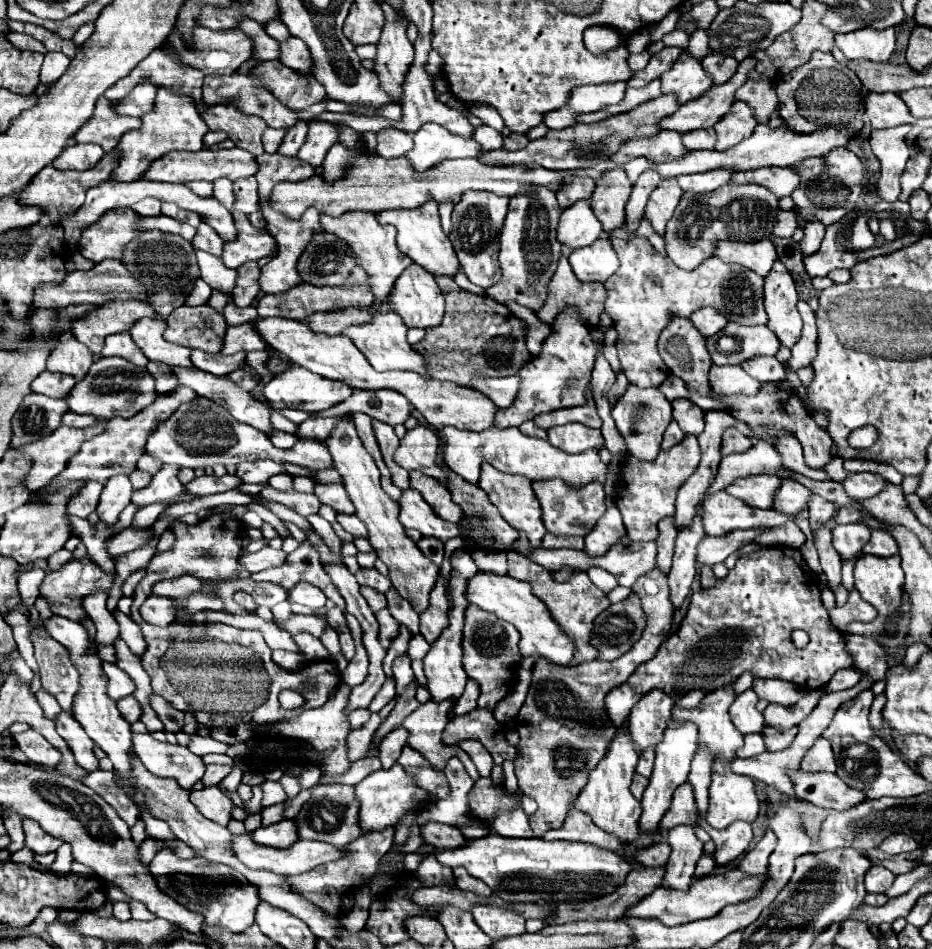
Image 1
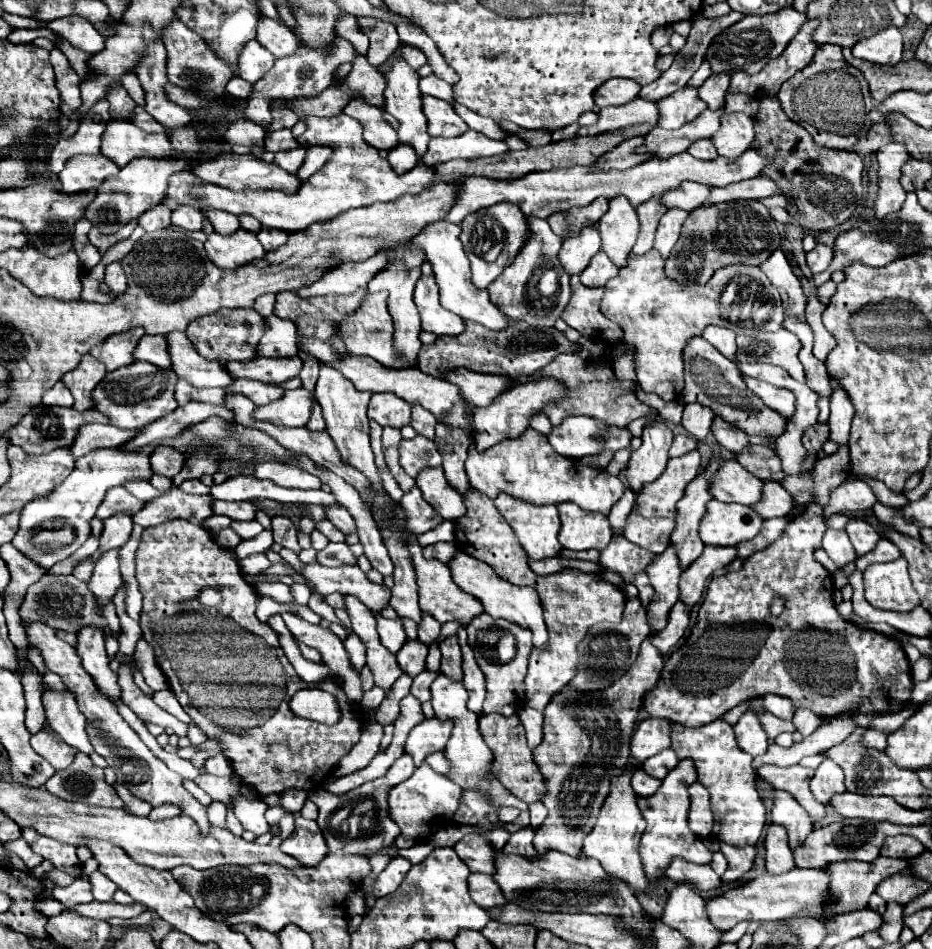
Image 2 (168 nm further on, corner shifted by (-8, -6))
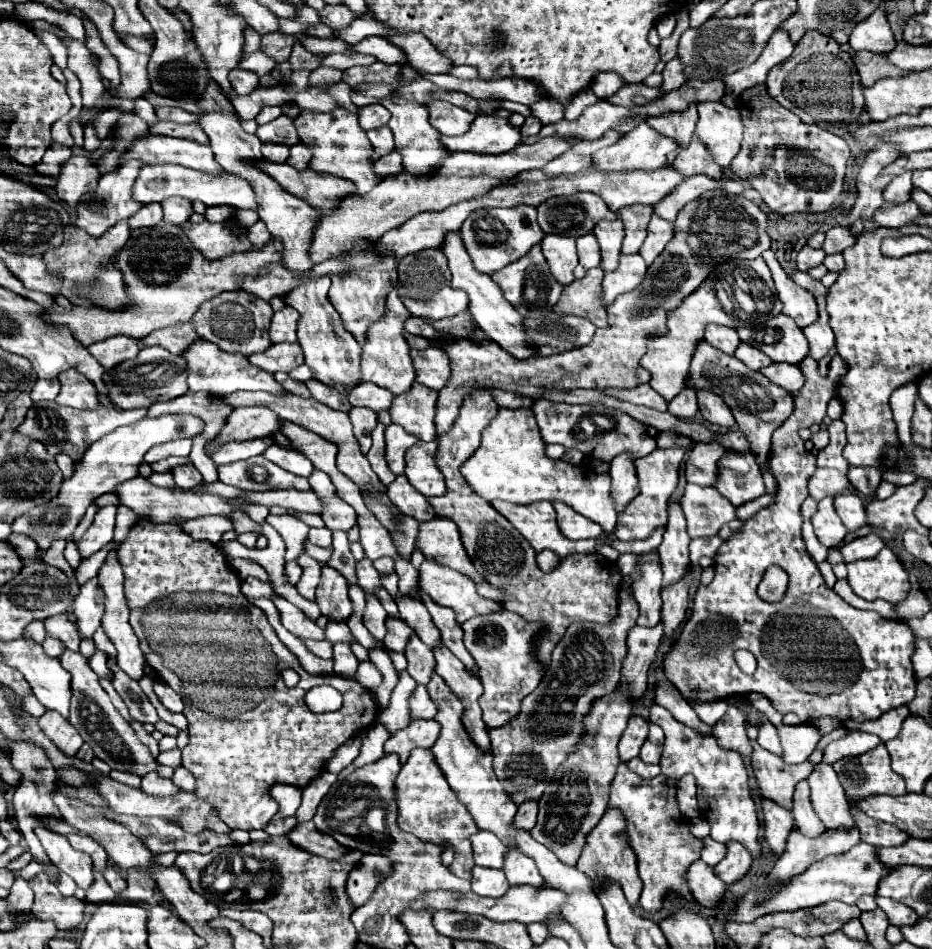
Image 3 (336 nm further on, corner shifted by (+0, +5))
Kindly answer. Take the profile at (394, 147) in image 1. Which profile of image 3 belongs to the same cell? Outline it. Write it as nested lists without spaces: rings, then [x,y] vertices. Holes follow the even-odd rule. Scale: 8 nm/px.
[[[392,151],[390,155],[384,155],[374,163],[374,173],[382,179],[390,177],[390,175],[400,175],[402,171],[404,171],[402,155],[398,155],[398,151]]]

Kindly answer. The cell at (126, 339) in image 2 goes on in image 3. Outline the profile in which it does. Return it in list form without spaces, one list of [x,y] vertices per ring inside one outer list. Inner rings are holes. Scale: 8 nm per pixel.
[[[116,335],[110,337],[106,341],[98,341],[88,345],[88,351],[106,367],[106,369],[114,369],[116,365],[120,365],[126,359],[134,359],[138,355],[138,341],[124,337],[124,335]]]

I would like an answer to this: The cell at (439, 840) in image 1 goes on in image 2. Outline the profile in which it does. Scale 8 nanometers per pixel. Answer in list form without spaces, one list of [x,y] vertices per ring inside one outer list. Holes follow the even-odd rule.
[[[470,834],[456,842],[454,852],[470,868],[470,872],[484,872],[484,874],[494,872],[494,848],[486,838]]]

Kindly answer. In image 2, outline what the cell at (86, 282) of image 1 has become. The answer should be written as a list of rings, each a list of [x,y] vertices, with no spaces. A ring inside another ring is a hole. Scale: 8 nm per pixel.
[[[112,262],[106,266],[106,286],[110,288],[110,294],[114,294],[114,298],[126,292],[126,280],[120,262]]]

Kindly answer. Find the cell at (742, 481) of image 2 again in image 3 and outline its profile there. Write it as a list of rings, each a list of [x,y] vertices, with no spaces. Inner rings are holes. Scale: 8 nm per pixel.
[[[718,441],[712,443],[694,443],[686,459],[686,481],[696,485],[714,485],[716,481],[716,463],[724,455],[724,447]]]

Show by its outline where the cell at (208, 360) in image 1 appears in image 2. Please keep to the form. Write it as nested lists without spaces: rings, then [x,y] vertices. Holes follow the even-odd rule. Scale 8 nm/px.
[[[252,358],[246,362],[224,362],[232,378],[254,378],[258,382],[284,382],[300,374],[302,360],[290,358]]]

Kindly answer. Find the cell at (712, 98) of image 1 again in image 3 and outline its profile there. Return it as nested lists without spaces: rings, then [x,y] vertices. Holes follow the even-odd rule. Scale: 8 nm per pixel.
[[[640,123],[630,135],[620,137],[612,147],[594,153],[592,163],[600,171],[654,171],[664,167],[666,157],[674,151],[678,151],[678,143],[674,143],[674,139],[666,139],[646,123]]]

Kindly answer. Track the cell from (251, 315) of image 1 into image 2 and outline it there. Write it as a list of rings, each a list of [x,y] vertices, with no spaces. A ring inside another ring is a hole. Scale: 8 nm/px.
[[[266,294],[266,296],[260,296],[258,300],[256,300],[256,304],[254,304],[254,310],[258,312],[258,314],[262,314],[262,318],[266,318],[266,316],[270,316],[272,314],[272,306],[274,306],[274,294]]]

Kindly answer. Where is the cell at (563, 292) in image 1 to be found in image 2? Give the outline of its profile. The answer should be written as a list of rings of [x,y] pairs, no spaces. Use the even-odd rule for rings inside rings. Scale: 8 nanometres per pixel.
[[[572,274],[570,286],[572,286],[572,298],[566,310],[562,312],[562,320],[574,330],[578,330],[582,336],[620,340],[622,328],[600,312],[600,300],[604,296],[604,288],[582,286],[578,274]]]

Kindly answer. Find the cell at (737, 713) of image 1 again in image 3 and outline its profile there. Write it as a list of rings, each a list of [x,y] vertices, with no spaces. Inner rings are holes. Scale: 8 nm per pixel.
[[[728,707],[724,717],[714,727],[714,737],[724,751],[736,751],[750,757],[750,739],[746,737],[746,719],[736,707]]]

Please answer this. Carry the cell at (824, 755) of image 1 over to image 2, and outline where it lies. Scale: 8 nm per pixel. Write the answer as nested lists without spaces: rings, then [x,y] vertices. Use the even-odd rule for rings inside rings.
[[[826,758],[826,760],[816,768],[814,778],[810,780],[810,790],[812,790],[814,798],[816,798],[818,802],[822,802],[822,804],[826,804],[832,794],[844,792],[846,786],[844,786],[842,768],[840,768],[832,758]]]

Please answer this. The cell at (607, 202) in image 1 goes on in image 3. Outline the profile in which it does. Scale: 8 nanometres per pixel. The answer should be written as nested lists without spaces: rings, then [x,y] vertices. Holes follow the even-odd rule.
[[[616,219],[616,221],[596,223],[594,235],[596,235],[596,239],[598,239],[600,253],[602,253],[600,267],[602,267],[604,271],[614,271],[614,269],[618,267],[620,247],[622,247],[622,239],[624,239],[622,221]]]

